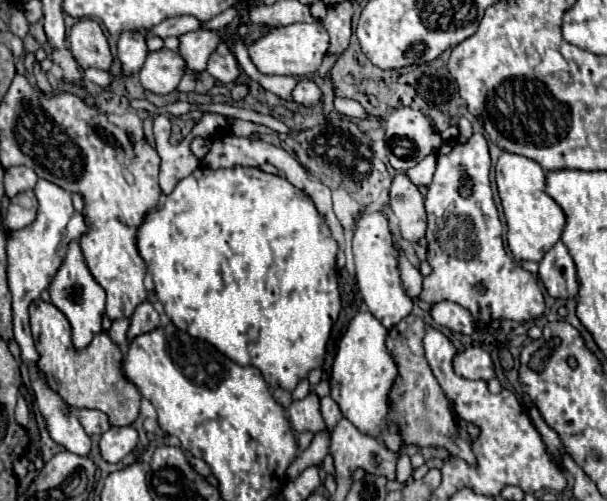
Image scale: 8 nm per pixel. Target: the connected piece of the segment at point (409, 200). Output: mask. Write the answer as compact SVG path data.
M404 172L396 174L392 182L390 208L398 218L402 238L406 238L408 242L418 242L426 232L424 198Z

